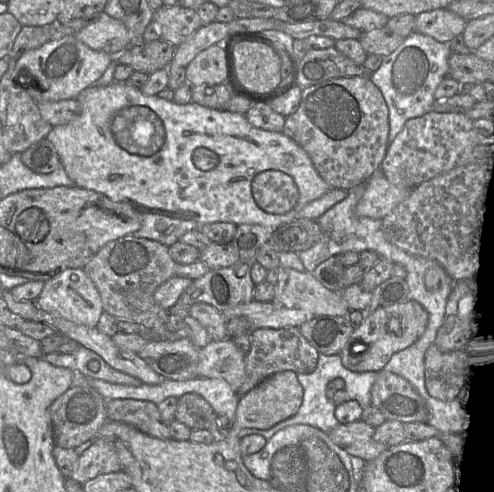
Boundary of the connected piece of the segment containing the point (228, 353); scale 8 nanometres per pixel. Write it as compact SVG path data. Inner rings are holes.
M232 339L211 340L205 347L199 349L197 377L223 379L237 393L244 375L245 354L236 347Z

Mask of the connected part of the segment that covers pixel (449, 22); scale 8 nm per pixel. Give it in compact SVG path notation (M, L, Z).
M436 9L415 16L415 32L449 43L461 35L468 21L449 9Z

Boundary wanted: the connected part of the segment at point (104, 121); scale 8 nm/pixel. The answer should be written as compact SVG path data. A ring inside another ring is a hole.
M113 82L108 86L91 85L76 97L82 111L73 121L52 128L46 139L56 148L61 165L75 186L99 192L116 202L124 202L132 206L142 215L158 214L171 218L192 220L199 226L229 222L236 226L241 224L258 224L269 228L277 228L297 219L298 212L309 202L320 198L331 188L316 171L307 152L294 140L282 132L270 132L254 127L245 115L227 110L214 110L197 103L177 104L155 96L144 95L140 89L126 82Z

